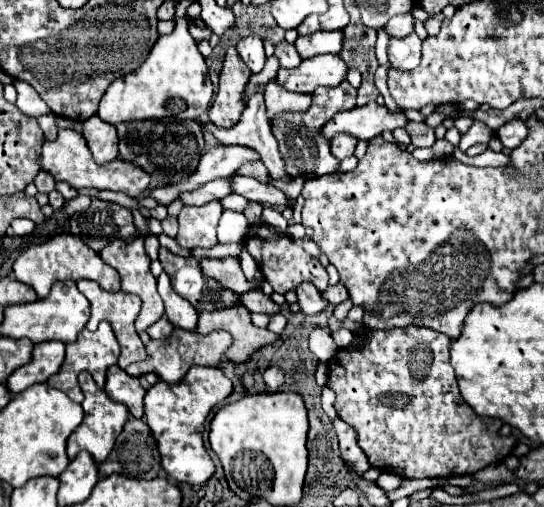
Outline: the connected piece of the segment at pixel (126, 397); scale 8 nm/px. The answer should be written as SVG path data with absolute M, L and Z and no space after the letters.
M112 365L108 369L108 375L106 375L106 393L110 399L114 401L120 401L120 403L126 403L128 411L140 419L144 415L144 405L142 405L142 399L146 395L146 389L142 387L140 379L138 377L130 377L124 369L120 369L118 365Z

